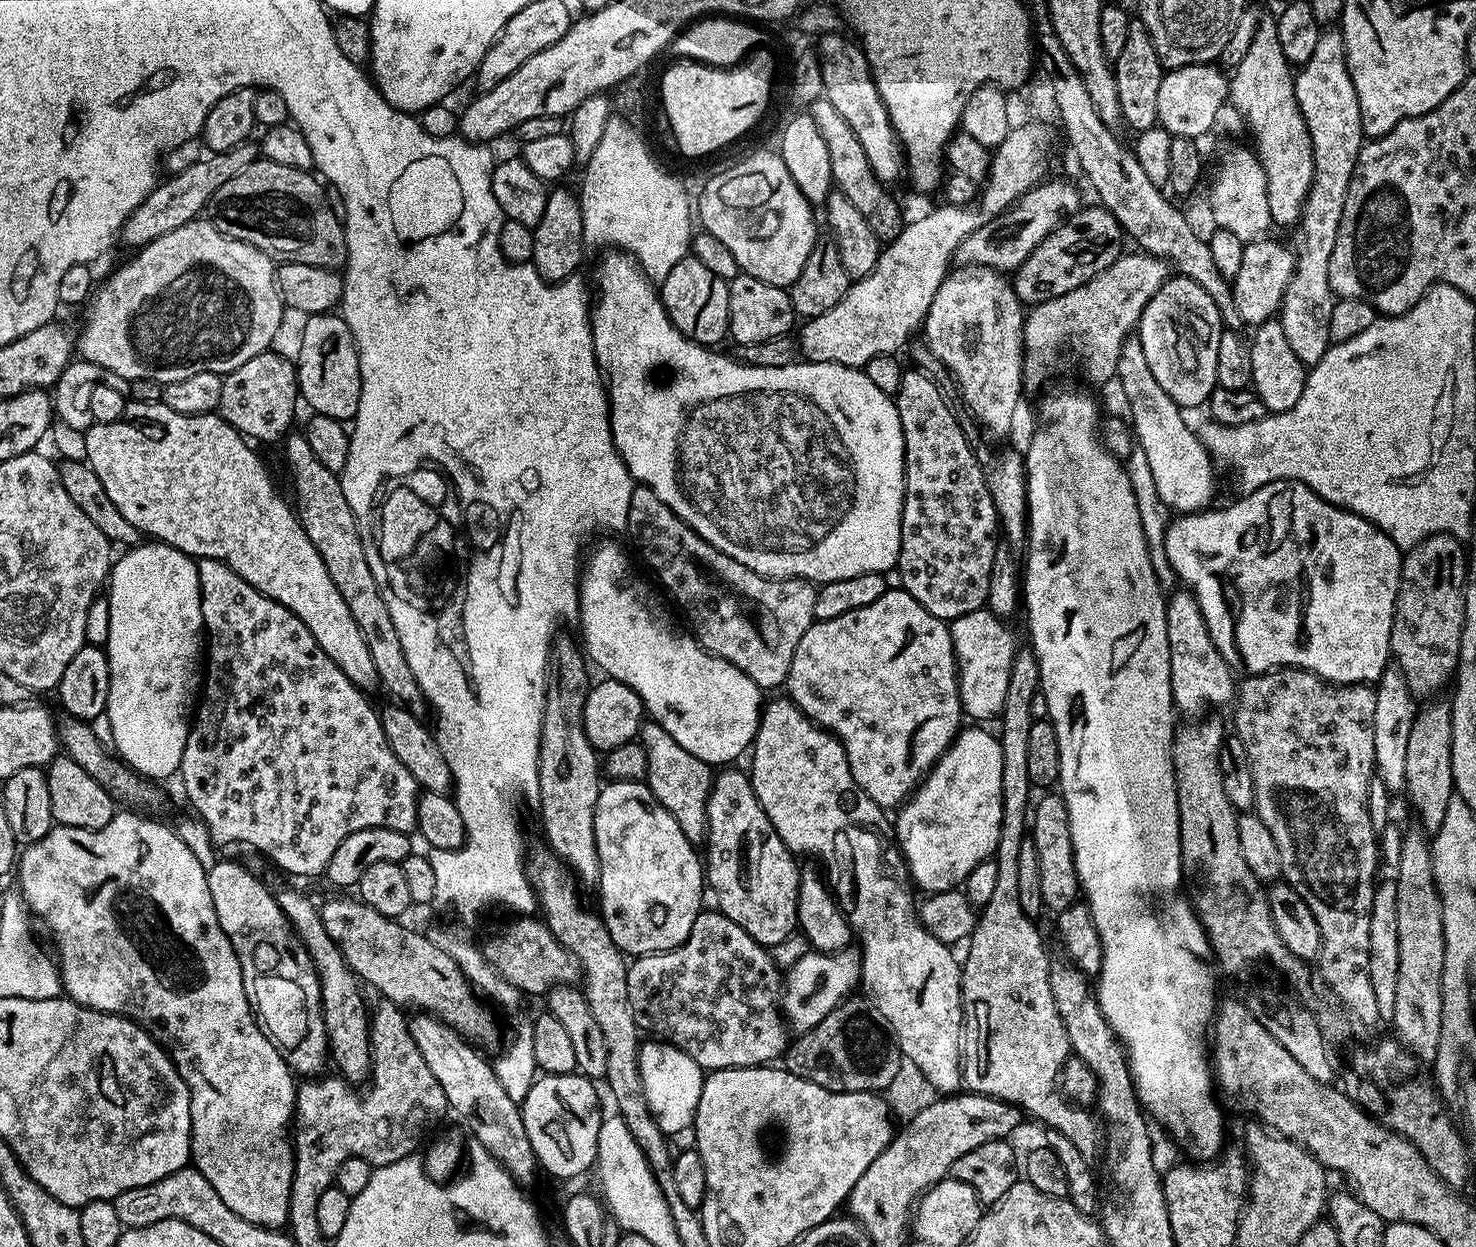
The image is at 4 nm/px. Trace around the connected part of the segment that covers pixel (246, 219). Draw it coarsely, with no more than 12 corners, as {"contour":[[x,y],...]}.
{"contour":[[258,158],[212,195],[222,234],[340,270],[325,185]]}

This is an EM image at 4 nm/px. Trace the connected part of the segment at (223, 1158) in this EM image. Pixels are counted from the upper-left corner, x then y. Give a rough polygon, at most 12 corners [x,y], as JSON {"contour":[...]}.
{"contour":[[156,818],[18,856],[67,999],[139,1024],[191,1163],[283,1229],[297,1081]]}

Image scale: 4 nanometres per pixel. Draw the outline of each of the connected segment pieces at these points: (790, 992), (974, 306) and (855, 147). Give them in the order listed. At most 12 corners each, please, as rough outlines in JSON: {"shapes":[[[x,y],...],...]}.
{"shapes":[[[809,950],[786,969],[793,1033],[818,1026],[861,983],[860,953]],[[960,266],[922,340],[992,436],[1016,420],[1025,305],[1009,277]],[[823,98],[810,106],[835,191],[881,242],[906,223],[854,130]]]}

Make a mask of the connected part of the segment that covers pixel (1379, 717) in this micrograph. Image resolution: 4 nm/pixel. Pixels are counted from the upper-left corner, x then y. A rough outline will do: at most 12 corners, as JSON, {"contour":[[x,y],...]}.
{"contour":[[1395,666],[1374,687],[1374,772],[1406,789],[1418,700]]}

